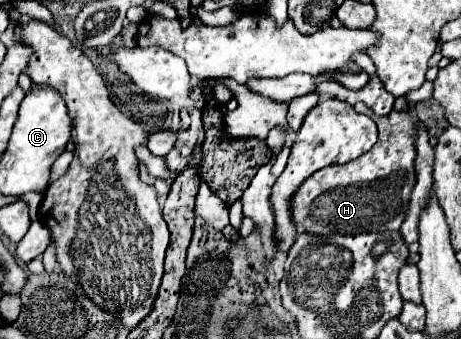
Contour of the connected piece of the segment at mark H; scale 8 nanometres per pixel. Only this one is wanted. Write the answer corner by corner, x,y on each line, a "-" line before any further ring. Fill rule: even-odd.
358,102
356,112
370,116
378,126
378,144
364,156
348,162
326,166
296,190
290,200
290,216
298,230
316,236
356,234
356,232
384,232
386,228
400,228
406,220
408,202
416,184
416,132
418,124
410,112
392,110
386,116
374,114
364,102

